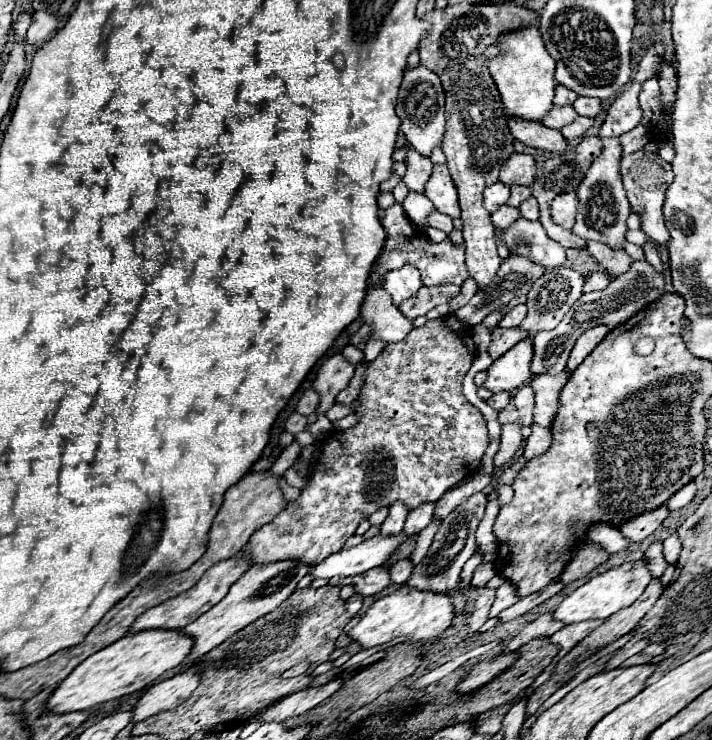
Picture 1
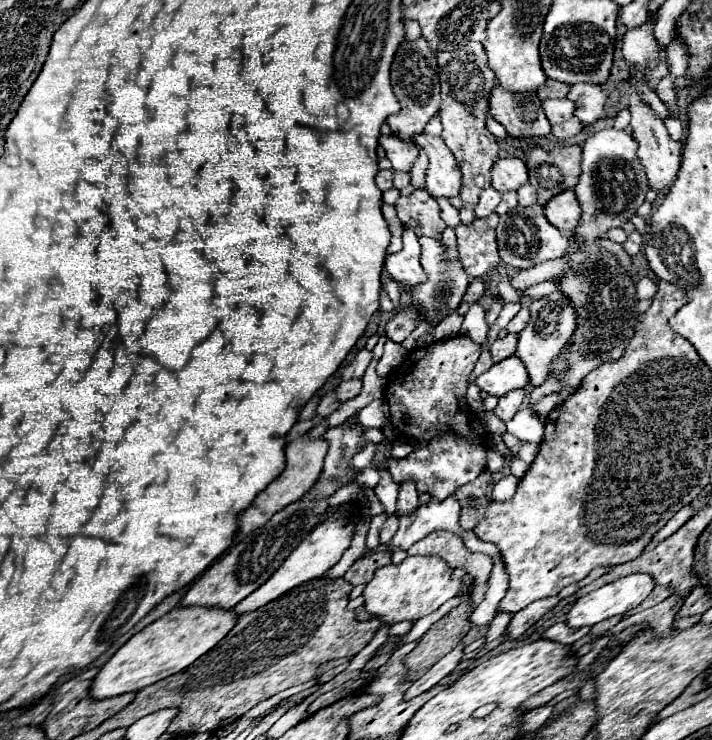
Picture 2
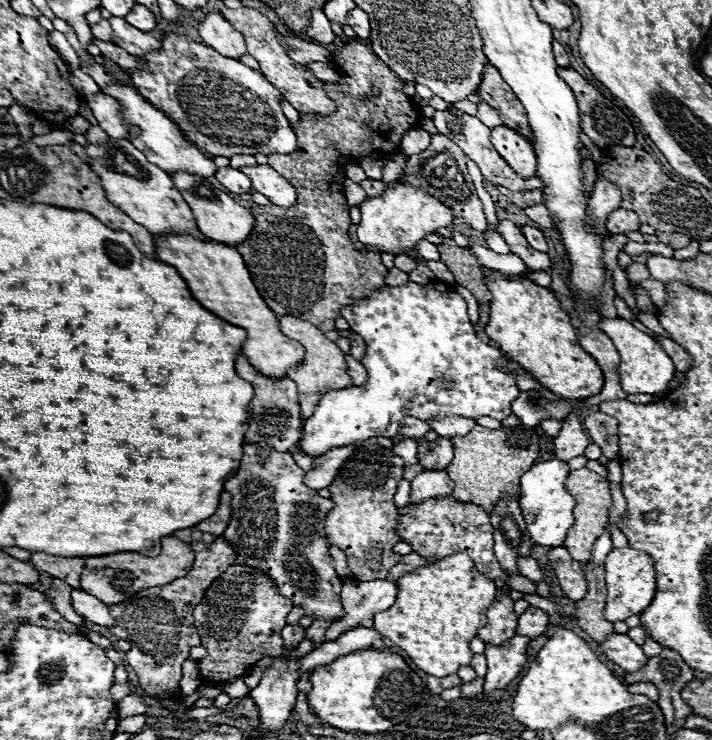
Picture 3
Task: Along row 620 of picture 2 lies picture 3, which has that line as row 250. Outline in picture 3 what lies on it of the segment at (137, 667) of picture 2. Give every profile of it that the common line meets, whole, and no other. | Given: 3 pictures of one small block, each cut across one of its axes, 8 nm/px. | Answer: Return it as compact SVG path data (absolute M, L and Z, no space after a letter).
M154 234L156 258L174 266L184 282L188 284L192 296L218 318L240 326L246 330L246 340L242 344L242 354L250 360L250 364L262 372L264 376L282 378L288 368L294 368L304 358L304 348L286 338L276 324L276 314L268 310L264 300L260 298L242 256L234 246L226 246L212 240L200 240L190 234Z

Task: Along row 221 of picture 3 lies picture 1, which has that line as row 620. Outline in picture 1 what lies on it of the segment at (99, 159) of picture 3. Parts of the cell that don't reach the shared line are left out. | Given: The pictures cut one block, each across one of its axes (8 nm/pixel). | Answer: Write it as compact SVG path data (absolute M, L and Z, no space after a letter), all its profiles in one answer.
M236 554L236 556L228 558L228 560L222 560L220 564L212 566L212 568L200 578L200 582L198 582L192 590L188 590L188 592L184 592L184 594L180 594L180 596L174 596L174 598L162 602L160 606L154 606L152 610L146 610L140 618L136 618L136 622L132 622L132 626L128 628L128 634L132 634L132 632L142 632L142 630L182 630L184 626L188 626L190 622L194 622L200 614L204 614L206 610L210 610L216 602L220 602L220 600L226 596L228 588L230 588L248 568L250 568L250 562L248 562L248 558L244 558L242 554Z

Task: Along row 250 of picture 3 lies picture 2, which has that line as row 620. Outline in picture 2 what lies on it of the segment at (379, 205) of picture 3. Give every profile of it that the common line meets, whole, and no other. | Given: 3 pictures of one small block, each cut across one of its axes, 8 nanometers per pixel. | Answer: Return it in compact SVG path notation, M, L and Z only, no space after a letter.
M408 556L400 564L388 564L376 570L372 582L364 588L364 606L380 622L418 620L438 610L446 600L460 594L460 590L462 580L452 578L452 568L440 556Z

